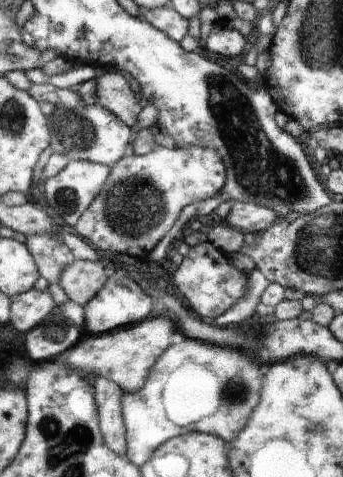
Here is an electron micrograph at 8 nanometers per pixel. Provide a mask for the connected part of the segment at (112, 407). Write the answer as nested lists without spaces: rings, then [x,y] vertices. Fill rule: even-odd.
[[[97,376],[94,381],[104,442],[115,454],[125,454],[123,401],[126,394],[113,379]]]

